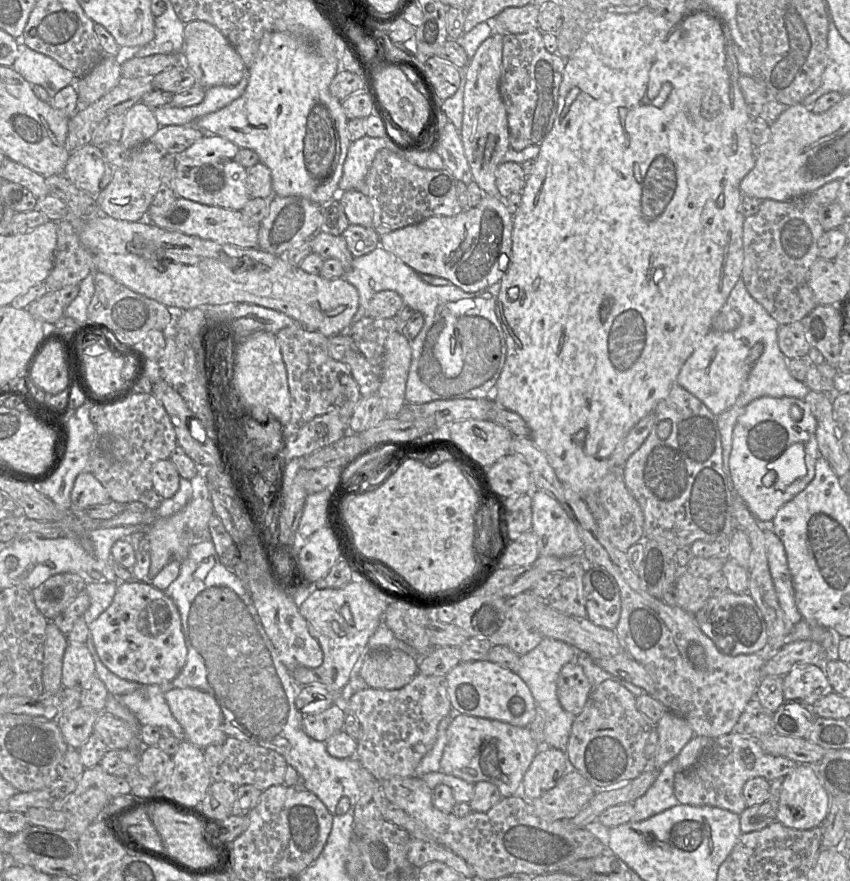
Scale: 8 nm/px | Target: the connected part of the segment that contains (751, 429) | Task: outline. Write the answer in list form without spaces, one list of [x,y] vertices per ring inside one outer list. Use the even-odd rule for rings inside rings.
[[[763,396],[760,398],[757,398],[753,400],[751,403],[749,403],[743,413],[739,416],[734,429],[733,429],[733,435],[732,435],[732,449],[730,452],[730,457],[729,457],[729,468],[730,468],[730,475],[732,479],[732,485],[736,492],[739,494],[739,496],[744,500],[746,505],[748,506],[749,510],[753,514],[753,516],[760,522],[760,523],[769,523],[773,520],[775,515],[777,514],[778,510],[785,505],[788,501],[793,499],[798,493],[803,491],[806,486],[812,481],[812,479],[815,476],[815,464],[817,459],[820,457],[819,455],[819,450],[818,450],[818,444],[816,440],[816,428],[817,428],[817,420],[815,416],[813,415],[810,406],[805,402],[804,399],[796,398],[796,397],[770,397],[770,396]],[[794,443],[801,443],[804,446],[804,451],[805,451],[805,465],[807,468],[807,473],[805,476],[796,479],[793,483],[788,485],[785,489],[776,489],[773,484],[775,483],[775,475],[772,473],[772,470],[768,468],[768,465],[776,460],[778,457],[780,457],[792,444]]]

